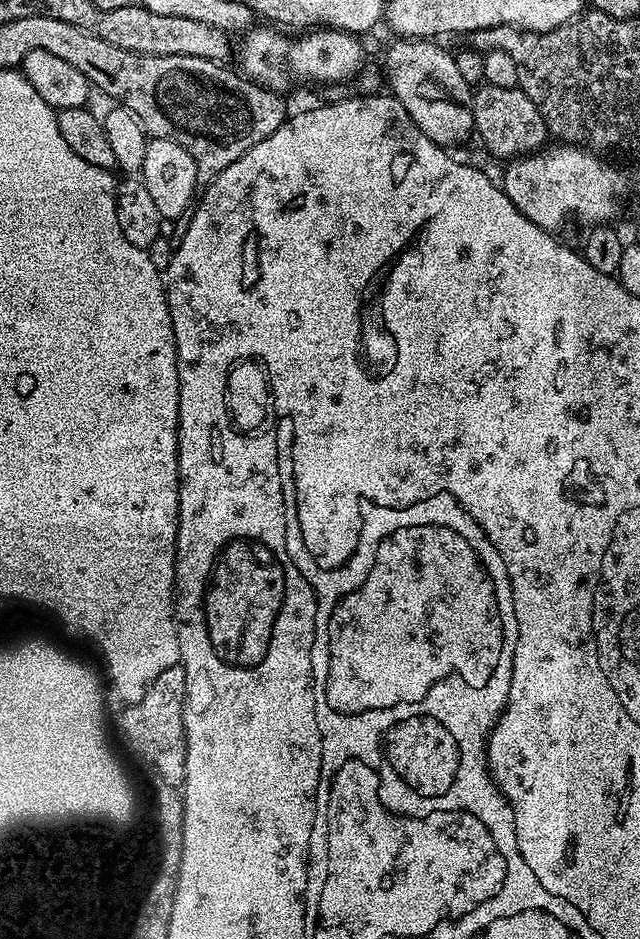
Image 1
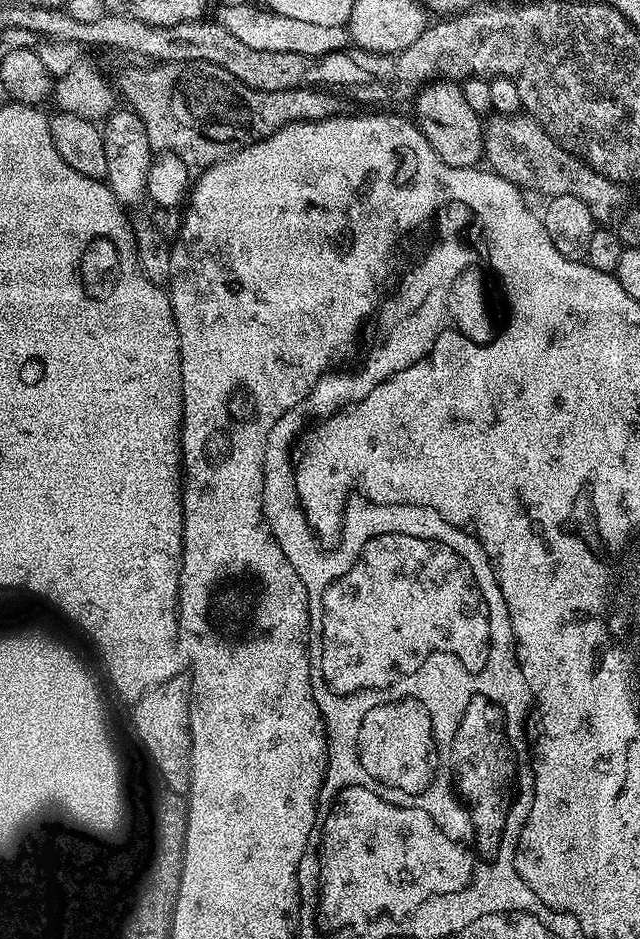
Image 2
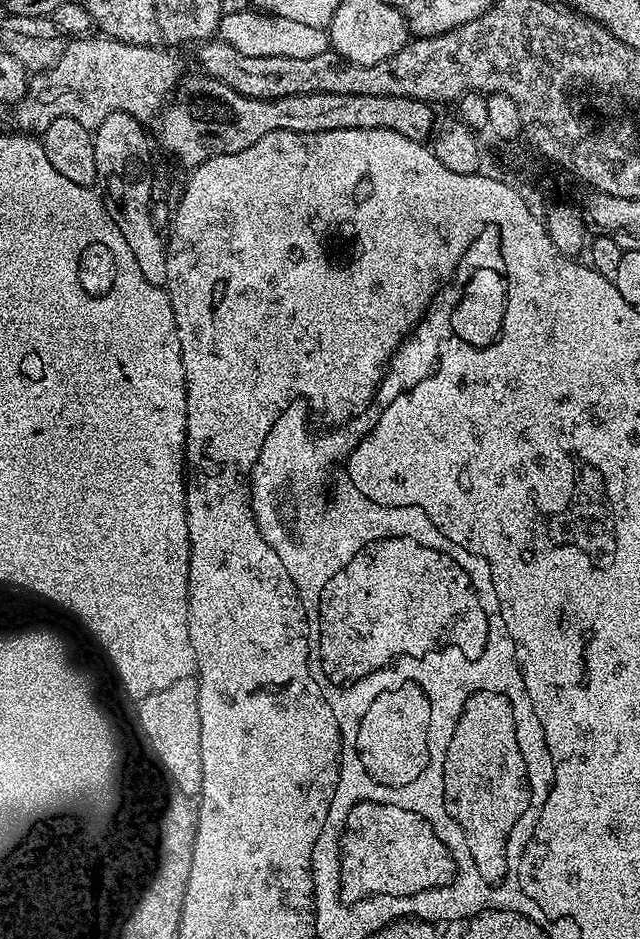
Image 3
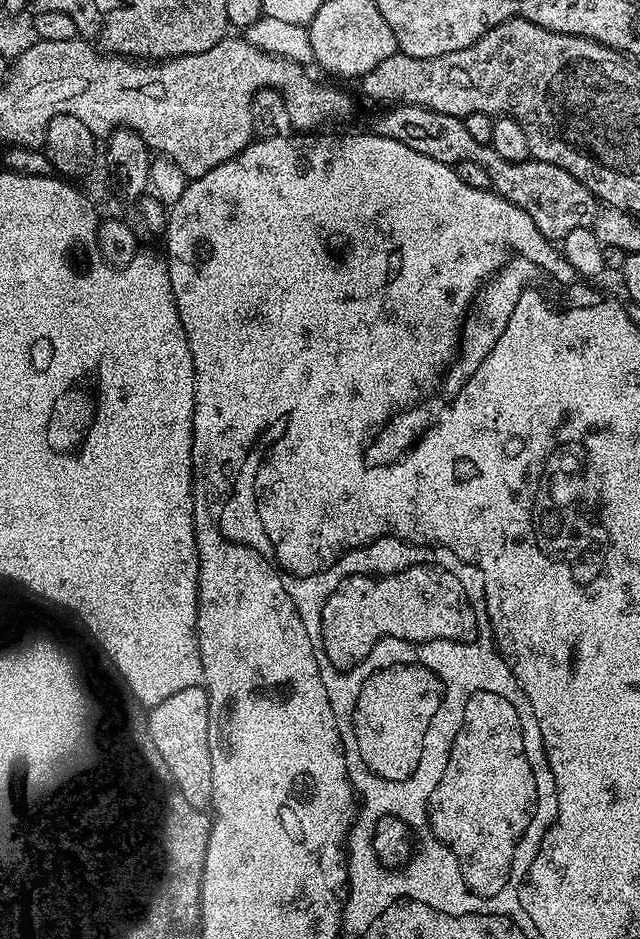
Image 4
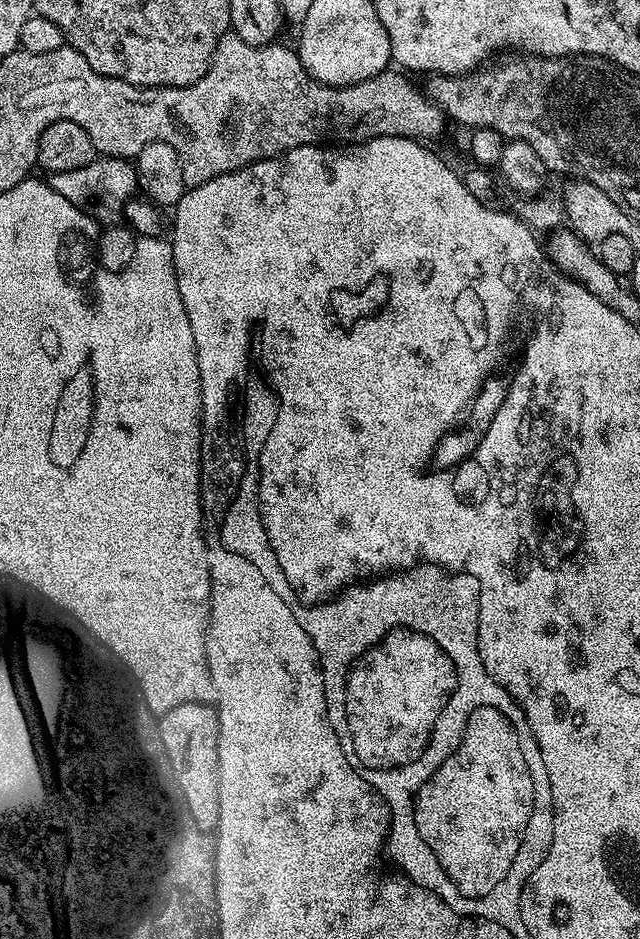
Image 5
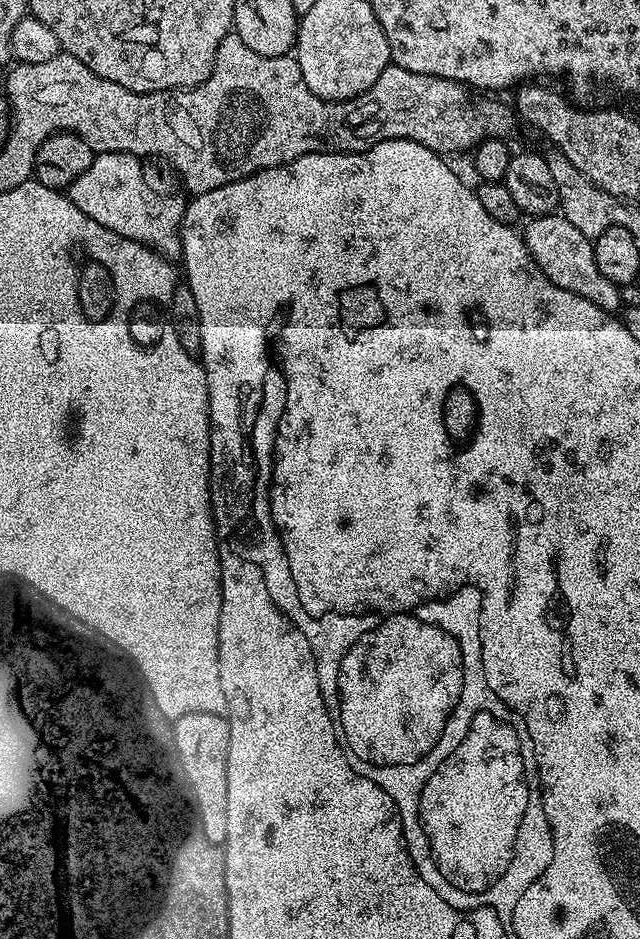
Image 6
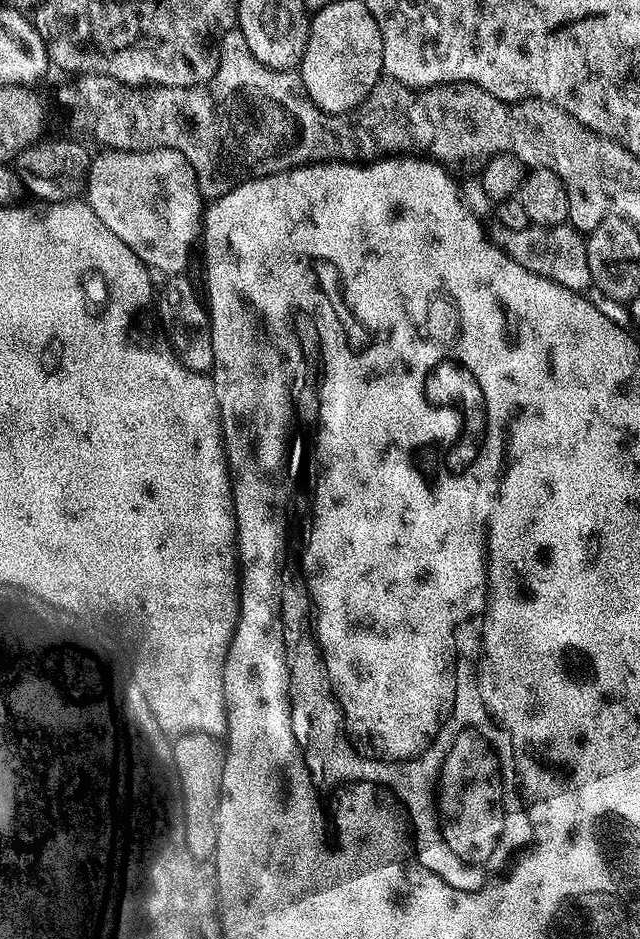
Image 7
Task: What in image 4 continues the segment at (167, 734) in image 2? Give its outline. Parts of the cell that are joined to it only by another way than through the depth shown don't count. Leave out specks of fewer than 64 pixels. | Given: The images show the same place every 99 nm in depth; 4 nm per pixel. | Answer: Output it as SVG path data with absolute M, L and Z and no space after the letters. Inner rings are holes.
M207 687L178 690L178 694L170 694L170 698L151 705L146 720L150 738L154 738L154 746L162 762L166 762L176 788L182 790L190 806L207 809L212 802L212 767L208 753L210 702Z

